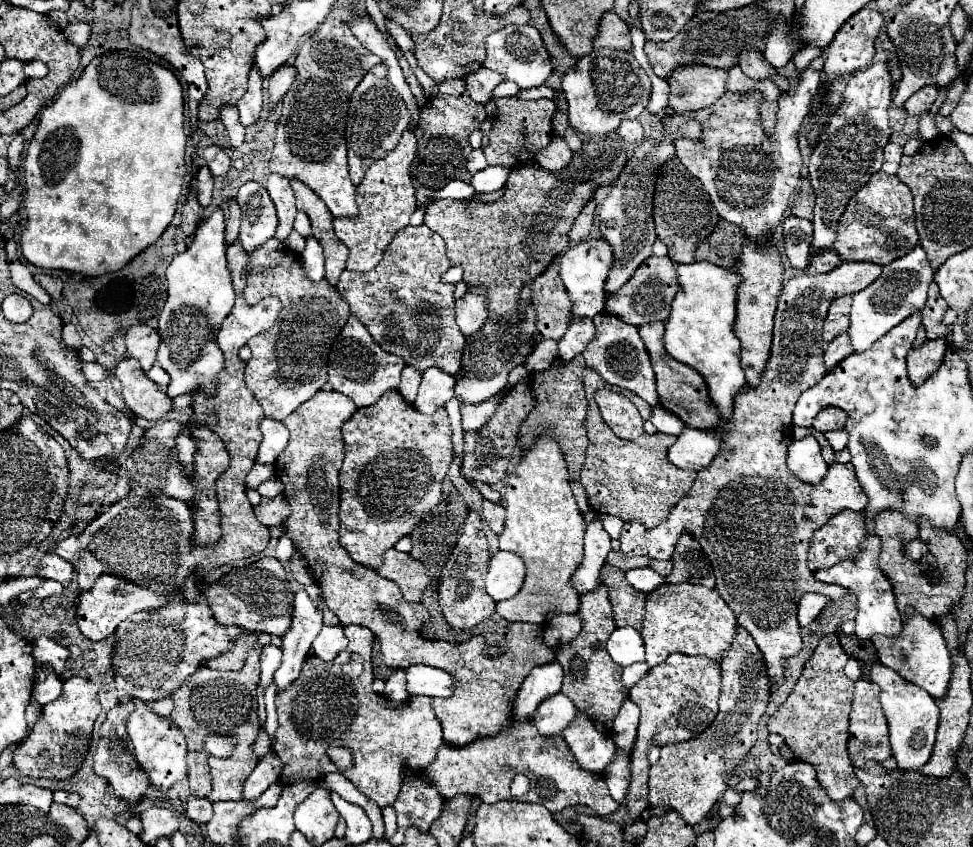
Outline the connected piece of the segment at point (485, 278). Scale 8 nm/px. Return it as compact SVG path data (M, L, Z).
M608 134L600 140L584 142L584 152L574 154L570 166L562 170L562 174L546 174L542 168L522 166L510 170L506 190L496 202L482 202L476 198L470 200L436 200L428 206L424 224L440 234L446 242L448 258L452 266L460 266L464 270L464 284L468 288L484 288L488 294L488 316L502 324L518 324L520 322L520 292L528 280L538 278L560 254L560 250L568 248L568 230L582 206L592 198L598 186L614 184L622 174L622 168L628 160L626 148L618 134Z

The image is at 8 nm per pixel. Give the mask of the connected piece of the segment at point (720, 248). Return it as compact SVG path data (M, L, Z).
M720 220L714 234L710 234L704 242L698 244L696 250L696 260L706 260L722 268L732 268L738 258L742 256L742 246L744 246L746 236L738 226L732 222Z

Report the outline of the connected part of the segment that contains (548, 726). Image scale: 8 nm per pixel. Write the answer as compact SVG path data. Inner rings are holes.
M554 694L554 698L550 698L550 700L542 702L542 706L538 706L538 712L534 716L534 726L546 738L558 736L570 724L574 724L576 714L578 714L578 710L570 698L566 698L564 694Z

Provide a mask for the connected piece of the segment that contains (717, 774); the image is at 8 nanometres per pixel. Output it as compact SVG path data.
M738 628L734 650L720 662L722 668L722 694L720 710L708 730L700 736L662 746L660 760L650 768L648 780L648 804L650 810L678 812L690 826L702 822L714 804L728 788L728 780L734 774L738 762L750 754L756 742L756 730L760 718L766 712L766 668L762 666L762 652L754 646L754 640L746 630Z

